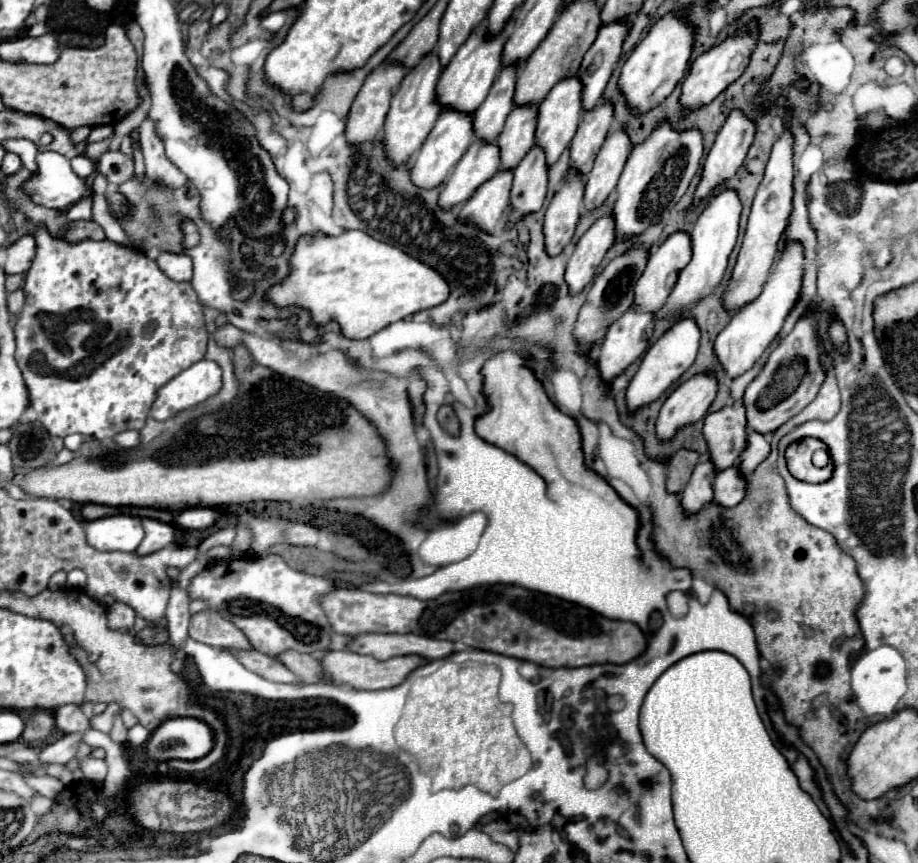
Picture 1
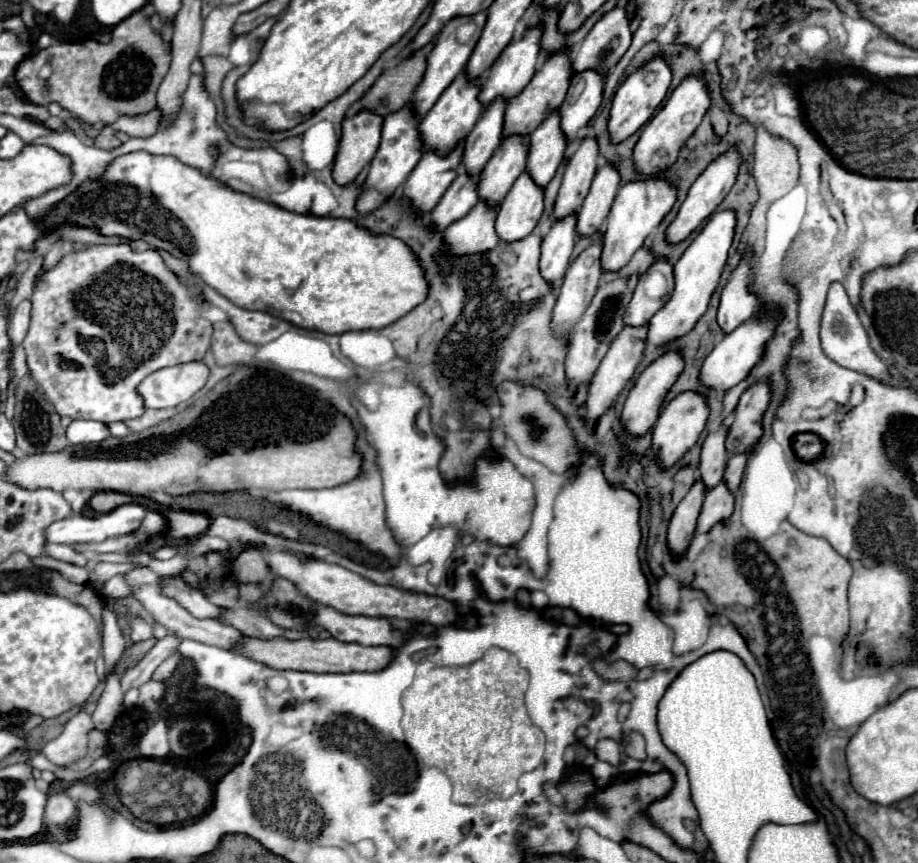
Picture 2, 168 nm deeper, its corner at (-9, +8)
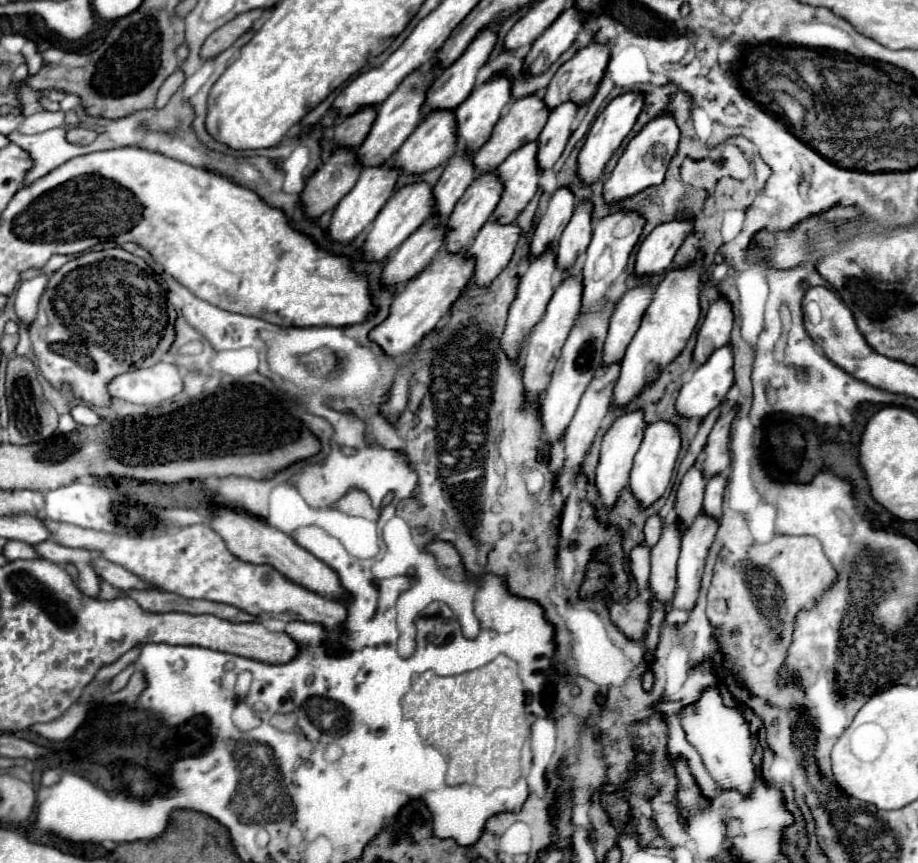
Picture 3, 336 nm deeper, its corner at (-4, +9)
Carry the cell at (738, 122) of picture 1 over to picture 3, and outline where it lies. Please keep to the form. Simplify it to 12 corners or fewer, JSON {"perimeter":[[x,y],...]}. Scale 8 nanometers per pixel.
{"perimeter":[[663,223],[641,243],[635,277],[663,275],[691,223]]}

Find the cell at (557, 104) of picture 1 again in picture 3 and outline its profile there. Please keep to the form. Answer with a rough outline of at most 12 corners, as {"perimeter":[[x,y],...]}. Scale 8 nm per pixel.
{"perimeter":[[537,143],[511,153],[495,171],[503,195],[493,211],[509,225],[537,191]]}

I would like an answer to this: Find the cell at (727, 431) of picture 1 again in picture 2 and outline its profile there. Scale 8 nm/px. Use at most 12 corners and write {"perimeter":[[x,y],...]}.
{"perimeter":[[720,424],[702,444],[700,480],[724,480],[730,428]]}

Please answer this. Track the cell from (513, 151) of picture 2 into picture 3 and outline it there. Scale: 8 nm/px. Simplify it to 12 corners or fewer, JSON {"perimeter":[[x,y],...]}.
{"perimeter":[[495,173],[477,175],[445,225],[445,249],[461,253],[499,203]]}

